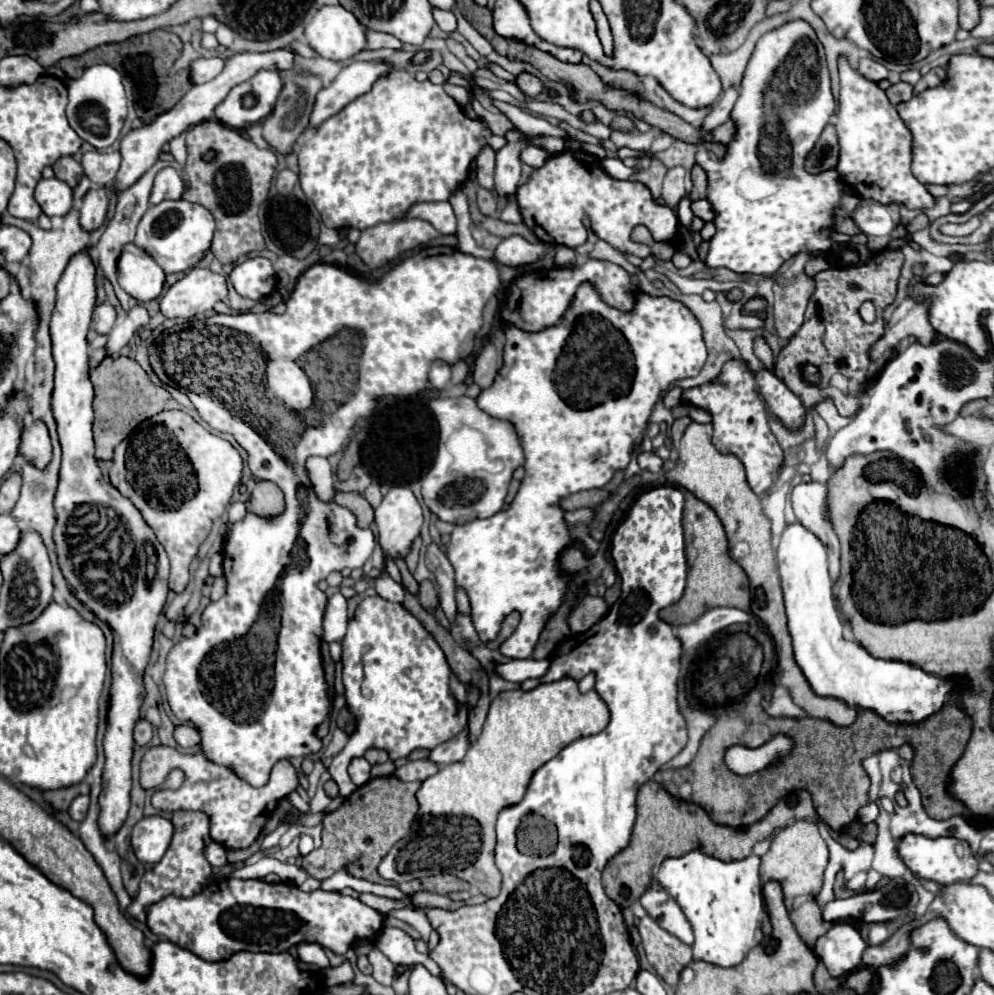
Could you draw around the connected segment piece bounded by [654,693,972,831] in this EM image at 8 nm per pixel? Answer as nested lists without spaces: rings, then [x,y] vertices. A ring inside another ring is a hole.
[[[760,693],[756,703],[734,705],[732,709],[724,709],[724,715],[726,717],[718,717],[714,727],[704,735],[696,757],[686,767],[678,769],[676,773],[668,773],[666,777],[664,775],[658,777],[658,773],[654,777],[674,797],[702,805],[702,809],[718,825],[728,825],[728,827],[752,825],[760,821],[780,797],[784,797],[792,789],[806,789],[808,793],[812,793],[812,801],[820,819],[826,825],[830,825],[834,831],[840,831],[842,827],[856,821],[856,811],[868,801],[870,779],[862,769],[864,757],[880,753],[882,749],[900,747],[902,743],[912,743],[916,749],[912,761],[912,777],[920,793],[930,795],[930,817],[948,819],[952,815],[970,813],[962,801],[958,801],[952,793],[948,793],[952,767],[962,757],[972,731],[970,717],[952,699],[948,699],[942,705],[942,709],[936,711],[932,717],[916,725],[892,725],[884,721],[880,715],[872,713],[870,709],[858,709],[856,721],[848,727],[838,727],[830,721],[812,719],[812,717],[772,721],[762,709]],[[776,733],[790,735],[796,741],[796,747],[786,761],[778,765],[770,765],[768,769],[760,771],[760,785],[746,785],[746,783],[758,783],[758,773],[750,777],[740,777],[724,765],[724,753],[728,747],[732,745],[760,747],[762,743],[770,741]]]

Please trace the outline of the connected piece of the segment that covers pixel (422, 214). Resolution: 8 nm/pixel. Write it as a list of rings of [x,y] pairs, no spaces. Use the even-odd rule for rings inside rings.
[[[436,201],[436,203],[416,203],[408,209],[408,213],[402,219],[424,219],[434,225],[434,229],[440,235],[454,235],[456,233],[456,217],[448,201]]]

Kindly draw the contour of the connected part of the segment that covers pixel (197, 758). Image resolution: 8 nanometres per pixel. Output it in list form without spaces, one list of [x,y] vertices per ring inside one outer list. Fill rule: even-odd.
[[[150,747],[142,761],[140,761],[140,787],[142,789],[154,789],[158,787],[170,769],[182,769],[186,779],[180,785],[178,791],[166,791],[164,793],[164,803],[152,803],[152,807],[160,811],[170,811],[174,813],[176,809],[188,809],[188,811],[206,811],[210,815],[210,837],[224,845],[226,849],[246,849],[250,847],[256,837],[260,835],[262,827],[266,825],[270,813],[276,809],[278,801],[282,801],[288,793],[296,791],[300,781],[298,773],[292,767],[288,759],[278,761],[272,769],[270,781],[264,787],[252,787],[246,781],[242,781],[232,769],[216,765],[208,761],[202,753],[178,753],[172,747]]]

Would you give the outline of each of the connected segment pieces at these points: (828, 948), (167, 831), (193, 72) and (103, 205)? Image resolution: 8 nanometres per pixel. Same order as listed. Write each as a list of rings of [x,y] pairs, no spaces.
[[[838,921],[824,933],[824,937],[818,937],[814,953],[832,977],[842,977],[862,965],[862,953],[866,947],[860,929],[854,923]]]
[[[154,815],[140,819],[132,829],[132,849],[140,863],[158,863],[166,853],[174,827],[168,819]]]
[[[220,57],[196,59],[196,61],[192,61],[190,67],[188,67],[188,73],[190,73],[188,81],[190,81],[192,85],[206,83],[206,81],[214,79],[214,77],[222,71],[222,67],[224,67],[224,59],[220,59]]]
[[[106,187],[90,189],[86,193],[86,197],[82,199],[82,207],[80,207],[82,229],[96,231],[98,227],[102,227],[104,217],[106,217],[106,209],[108,209],[108,189]]]

